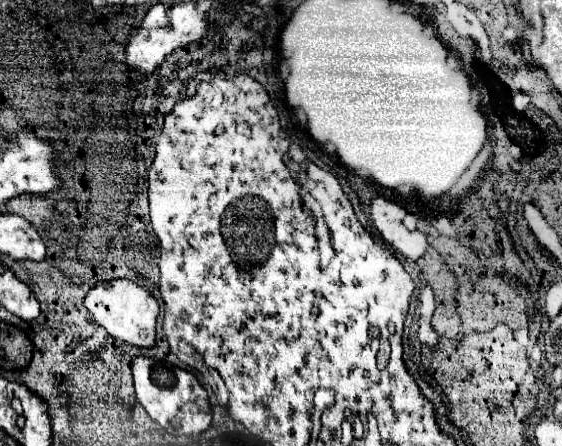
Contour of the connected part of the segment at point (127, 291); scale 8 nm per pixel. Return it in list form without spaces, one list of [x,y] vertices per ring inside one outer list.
[[[110,280],[106,284],[98,284],[96,288],[92,288],[86,294],[84,304],[90,310],[90,314],[94,316],[96,324],[100,324],[116,340],[122,340],[122,342],[138,346],[138,348],[154,346],[156,318],[158,318],[160,306],[146,288],[142,288],[130,280]]]

